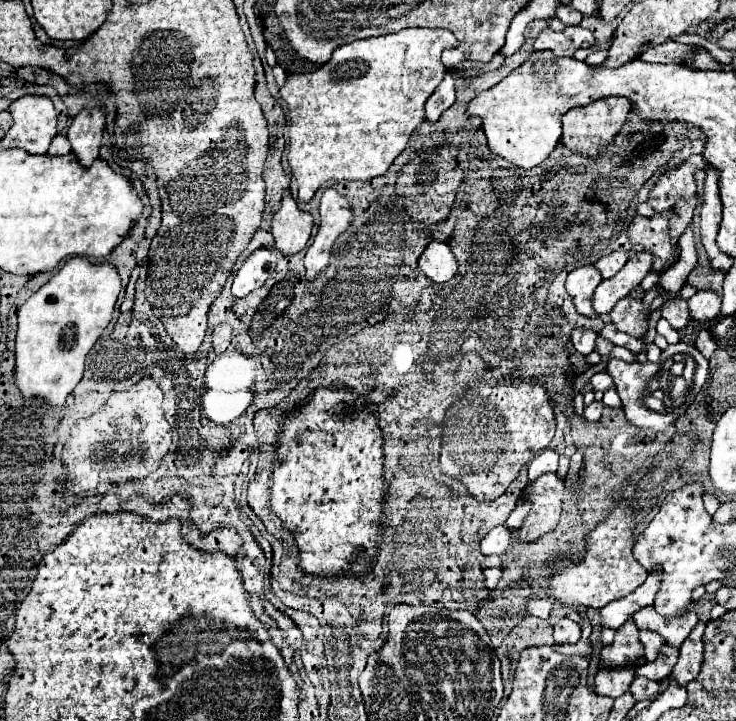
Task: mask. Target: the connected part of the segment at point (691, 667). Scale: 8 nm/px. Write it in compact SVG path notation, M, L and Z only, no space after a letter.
M700 621L688 635L688 639L682 643L680 647L680 659L674 665L674 679L680 685L686 685L688 681L692 681L698 673L700 673L700 665L704 663L704 627L706 623Z

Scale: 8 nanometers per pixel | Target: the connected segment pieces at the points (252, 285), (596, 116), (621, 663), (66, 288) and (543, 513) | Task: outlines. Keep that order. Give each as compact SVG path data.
M256 249L240 267L240 271L234 275L232 283L232 295L244 297L252 293L254 289L262 287L264 281L270 277L270 271L276 265L276 251L274 249Z
M606 97L584 107L574 107L562 117L562 143L582 155L596 157L600 149L606 147L620 131L622 123L626 121L626 113L630 109L632 105L630 105L630 99L626 97Z
M630 617L622 627L616 629L612 645L604 645L600 651L600 661L606 667L628 667L644 657L644 647L638 639L638 627Z
M72 257L64 263L64 267L42 285L20 309L18 309L18 335L16 335L16 371L14 383L24 399L40 397L50 407L62 409L66 405L68 395L80 383L84 373L84 359L88 351L94 347L102 331L112 319L112 311L120 293L120 277L114 265L92 265L88 259Z
M546 473L522 491L522 495L532 501L532 513L516 531L520 541L532 543L556 527L561 515L563 489L564 483L556 473Z

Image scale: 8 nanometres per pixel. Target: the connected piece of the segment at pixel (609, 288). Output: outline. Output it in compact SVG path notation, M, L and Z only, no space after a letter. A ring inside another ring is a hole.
M648 251L634 253L628 263L610 279L604 279L594 293L592 307L598 315L610 313L614 303L618 303L622 297L626 297L634 287L640 285L640 281L650 273L652 267L652 255Z

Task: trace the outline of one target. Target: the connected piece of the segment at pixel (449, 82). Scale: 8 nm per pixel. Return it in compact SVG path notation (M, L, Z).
M446 71L442 83L436 87L436 91L430 95L426 101L426 119L428 121L438 121L438 117L454 103L454 79L452 73Z

